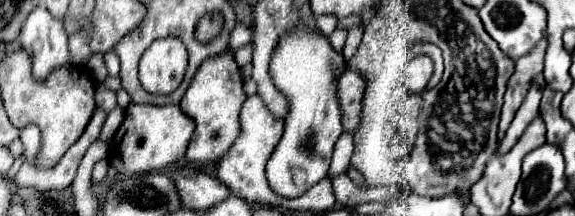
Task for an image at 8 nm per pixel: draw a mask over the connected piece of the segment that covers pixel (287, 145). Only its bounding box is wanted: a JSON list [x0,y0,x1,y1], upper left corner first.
[266,27,344,199]

